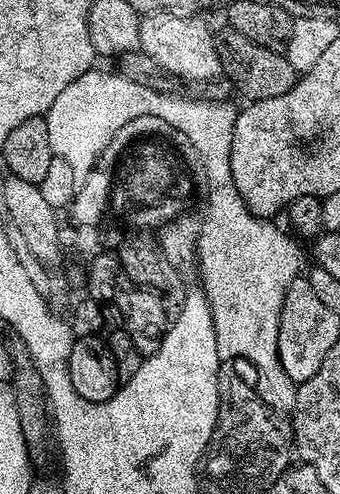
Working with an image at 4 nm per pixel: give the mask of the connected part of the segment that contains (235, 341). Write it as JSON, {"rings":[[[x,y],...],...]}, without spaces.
{"rings":[[[93,68],[87,70],[82,76],[78,76],[78,80],[74,80],[74,84],[66,84],[66,88],[62,88],[62,93],[59,94],[58,100],[54,100],[54,104],[50,104],[50,108],[47,112],[48,127],[50,128],[50,148],[52,149],[53,155],[62,160],[66,160],[66,164],[70,164],[70,168],[74,171],[74,176],[77,180],[83,180],[89,173],[95,170],[96,162],[99,159],[103,149],[106,148],[107,144],[110,143],[111,137],[114,136],[118,128],[130,122],[130,120],[137,119],[138,116],[156,116],[161,120],[173,126],[180,133],[184,133],[186,138],[193,142],[194,148],[197,149],[198,155],[201,156],[201,166],[204,167],[204,175],[208,181],[208,192],[206,195],[206,201],[208,201],[208,211],[204,214],[204,222],[199,223],[198,233],[200,232],[200,239],[196,242],[195,253],[198,255],[198,274],[204,277],[204,283],[202,283],[202,289],[206,300],[210,304],[210,312],[212,313],[212,319],[214,320],[214,332],[216,333],[216,340],[218,342],[218,352],[220,353],[221,359],[224,360],[237,360],[236,358],[245,358],[250,365],[256,369],[256,378],[254,377],[254,385],[256,391],[260,393],[260,399],[270,408],[279,410],[281,412],[291,411],[292,407],[296,404],[296,388],[297,383],[290,380],[290,376],[286,376],[286,372],[282,368],[280,363],[280,357],[278,356],[278,324],[280,323],[280,317],[282,316],[282,304],[286,300],[286,292],[290,288],[290,284],[295,278],[301,277],[302,271],[305,269],[304,266],[304,254],[295,246],[297,243],[293,241],[287,233],[283,234],[275,225],[275,221],[266,218],[255,218],[250,212],[250,208],[246,208],[246,200],[242,200],[242,192],[238,192],[238,188],[234,188],[234,176],[230,172],[230,140],[234,140],[234,120],[238,113],[237,107],[232,107],[231,101],[226,102],[206,102],[199,96],[193,96],[193,98],[180,98],[179,93],[175,94],[159,94],[156,90],[146,88],[142,84],[134,84],[134,80],[126,80],[118,72],[112,72],[107,74],[104,70],[99,68]]]}

